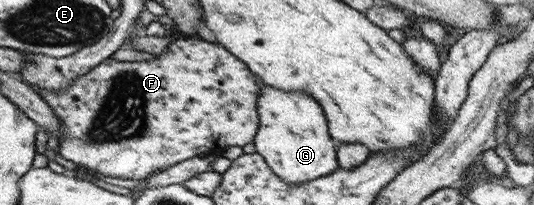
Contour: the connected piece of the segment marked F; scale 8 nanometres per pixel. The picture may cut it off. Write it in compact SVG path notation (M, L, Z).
M189 36L174 37L172 43L168 43L166 50L156 55L154 59L145 61L124 62L110 59L104 59L100 64L92 67L89 72L82 74L82 77L72 81L70 88L58 89L52 91L48 89L40 89L38 85L30 86L34 89L54 110L54 114L58 116L58 120L62 122L59 136L59 153L70 162L76 165L84 166L104 174L104 176L112 176L112 178L132 178L132 180L140 180L150 176L156 170L164 170L167 166L171 167L179 162L194 156L216 156L220 157L224 154L229 146L246 146L249 142L253 142L259 127L258 109L256 109L256 100L260 94L260 82L254 76L239 58L236 58L229 50L216 43L205 41L204 39L194 39Z

